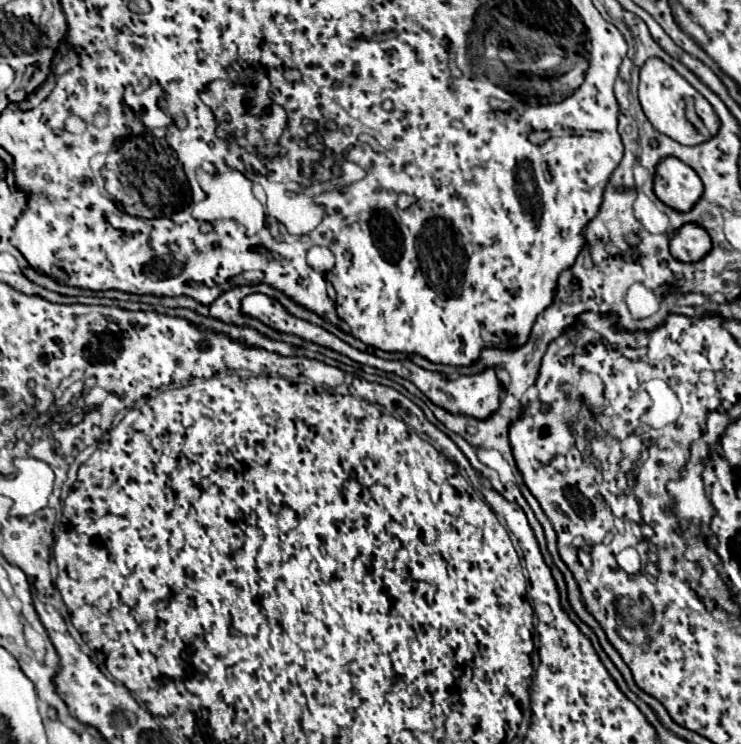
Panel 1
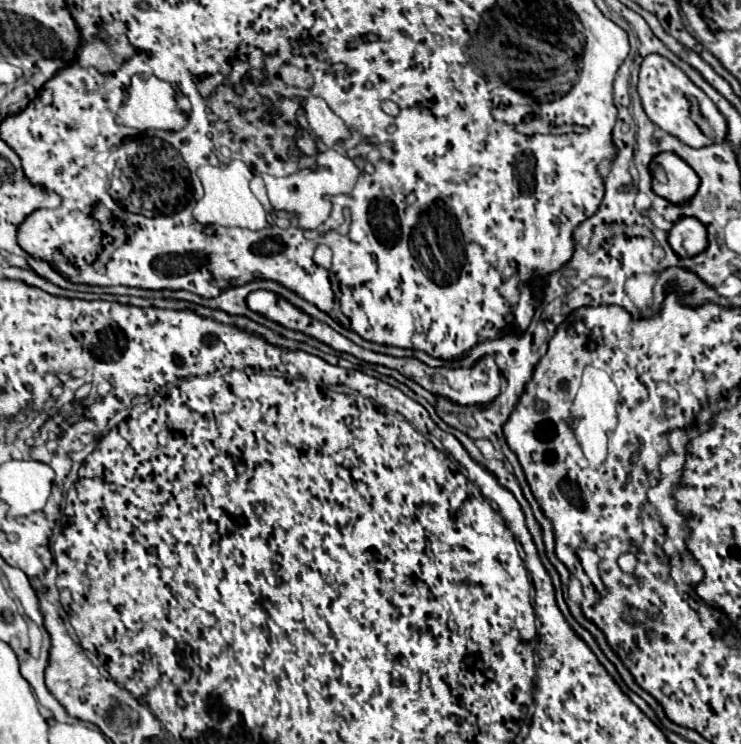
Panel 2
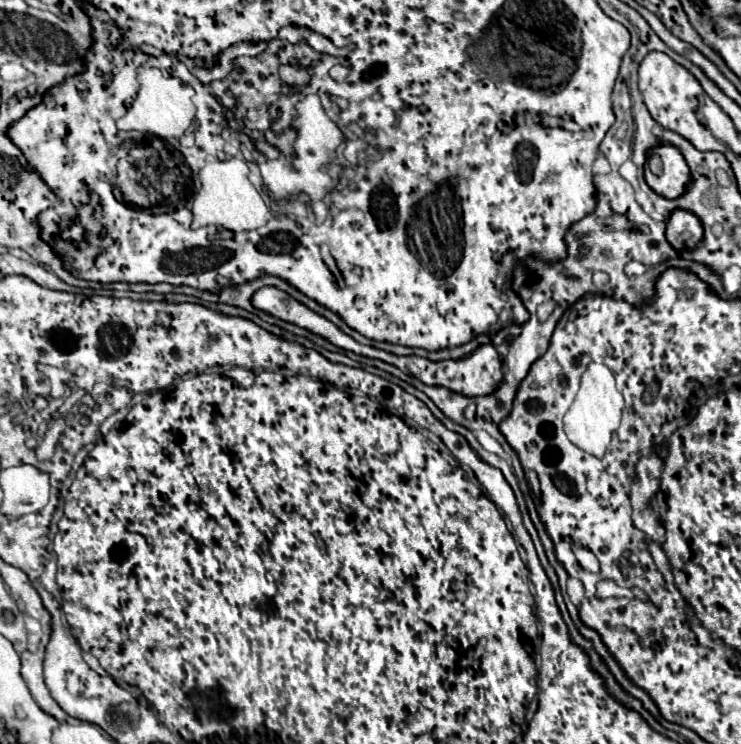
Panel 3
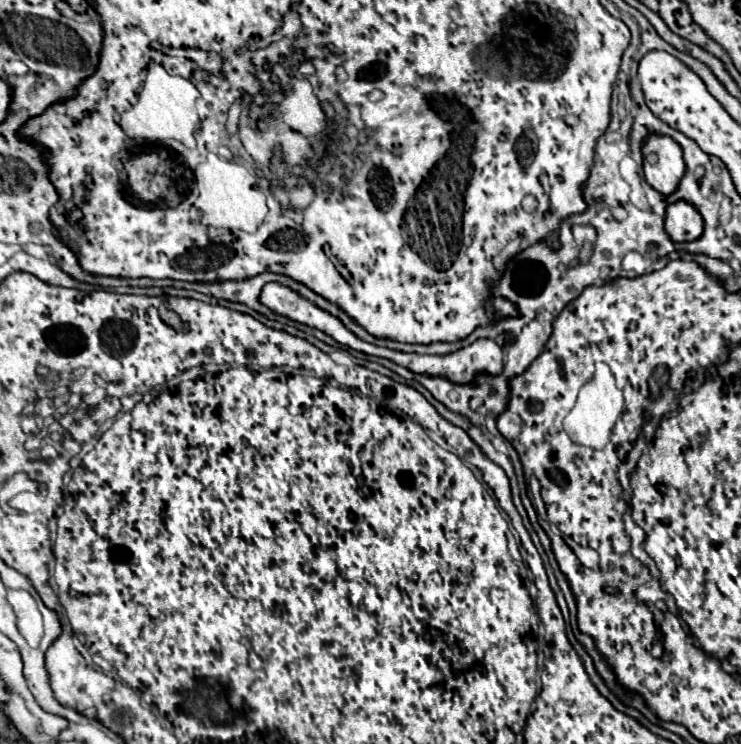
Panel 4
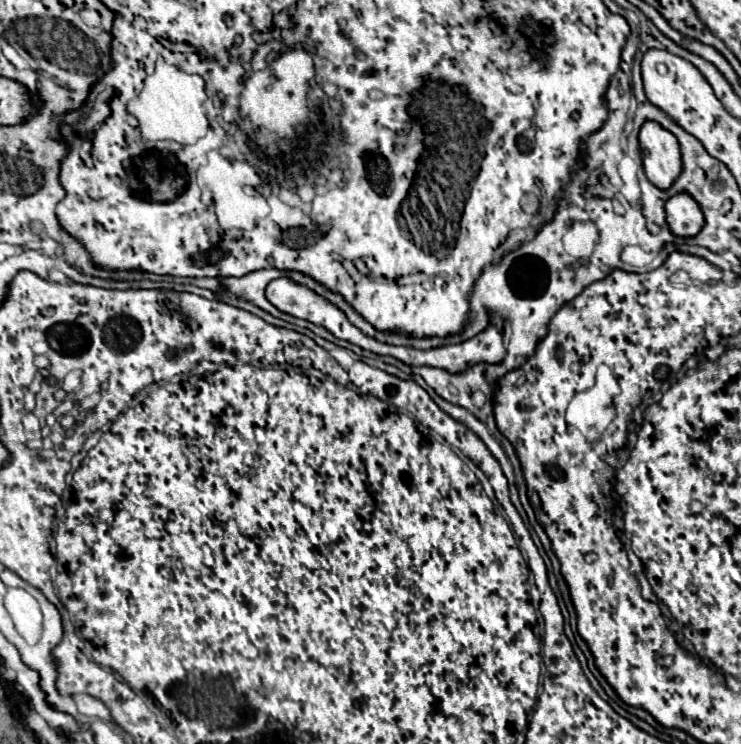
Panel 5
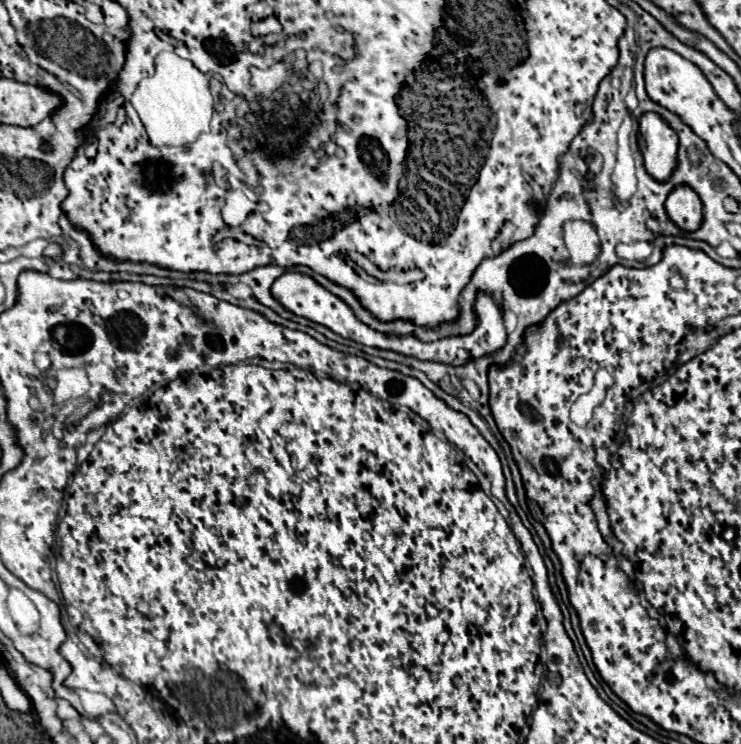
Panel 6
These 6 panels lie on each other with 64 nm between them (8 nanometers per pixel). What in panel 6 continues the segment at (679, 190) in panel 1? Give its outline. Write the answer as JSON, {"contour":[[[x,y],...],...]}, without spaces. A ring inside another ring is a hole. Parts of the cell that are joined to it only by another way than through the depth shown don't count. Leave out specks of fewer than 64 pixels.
{"contour":[[[646,112],[640,118],[638,146],[644,156],[646,170],[656,180],[666,180],[676,166],[678,140],[670,124],[656,112]]]}

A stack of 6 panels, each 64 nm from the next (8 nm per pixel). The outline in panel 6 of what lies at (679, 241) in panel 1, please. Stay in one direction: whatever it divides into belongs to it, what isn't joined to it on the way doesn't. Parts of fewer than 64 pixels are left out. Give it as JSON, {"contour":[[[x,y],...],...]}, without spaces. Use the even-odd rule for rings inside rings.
{"contour":[[[680,184],[668,194],[666,212],[670,220],[684,230],[696,230],[702,222],[700,198],[688,188],[688,184]]]}

